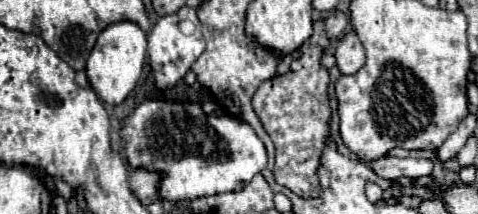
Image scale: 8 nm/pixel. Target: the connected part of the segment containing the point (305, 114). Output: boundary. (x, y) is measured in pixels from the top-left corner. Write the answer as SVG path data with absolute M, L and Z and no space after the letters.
M324 19L314 21L314 33L312 37L300 47L298 59L292 61L292 67L288 73L272 77L264 81L258 91L252 97L252 107L274 141L276 147L276 165L274 165L274 177L276 183L288 187L298 197L320 197L320 181L318 181L318 167L320 157L326 145L334 145L330 137L330 97L328 97L328 69L322 67L320 57L328 49L330 39L324 31Z

